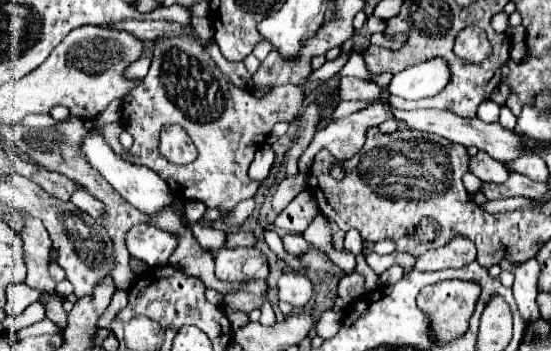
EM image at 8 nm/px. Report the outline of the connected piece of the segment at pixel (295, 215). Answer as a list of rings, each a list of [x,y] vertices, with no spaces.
[[[305,189],[301,191],[283,211],[281,215],[275,219],[275,225],[287,233],[293,231],[305,231],[307,225],[313,221],[313,217],[319,213],[317,209],[317,201],[315,197],[311,197],[311,193]]]

